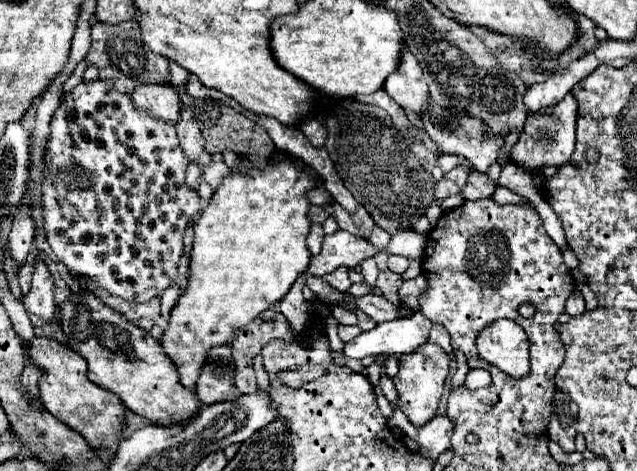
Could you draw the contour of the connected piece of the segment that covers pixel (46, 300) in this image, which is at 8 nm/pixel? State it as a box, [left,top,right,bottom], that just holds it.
[22,261,54,323]

